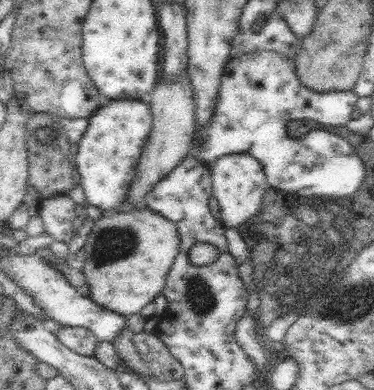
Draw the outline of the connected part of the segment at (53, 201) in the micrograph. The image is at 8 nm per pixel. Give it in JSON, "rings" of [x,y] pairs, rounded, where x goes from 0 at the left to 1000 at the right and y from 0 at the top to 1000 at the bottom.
{"rings":[[[147,497],[107,513],[104,554],[112,559],[120,595],[134,600],[150,621],[182,621],[184,633],[203,600],[193,582],[203,562],[206,523],[176,497]]]}

